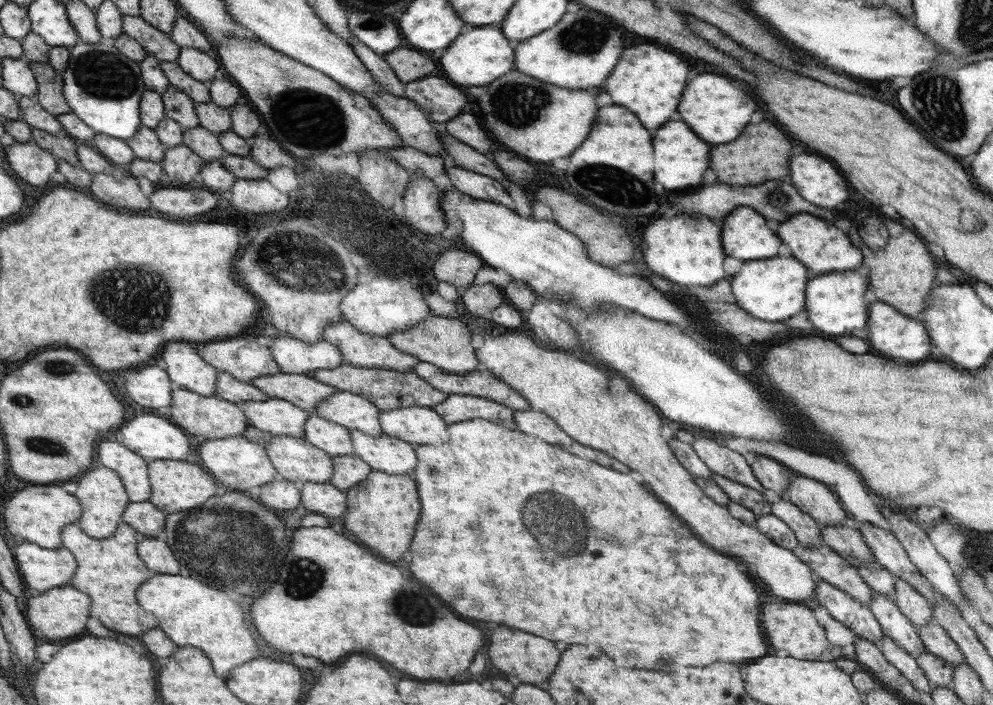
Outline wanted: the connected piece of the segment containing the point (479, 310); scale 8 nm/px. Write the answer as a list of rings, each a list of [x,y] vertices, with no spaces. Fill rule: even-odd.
[[[494,283],[473,284],[470,288],[461,291],[460,298],[470,314],[480,317],[483,317],[488,310],[493,311],[507,302],[502,289]]]

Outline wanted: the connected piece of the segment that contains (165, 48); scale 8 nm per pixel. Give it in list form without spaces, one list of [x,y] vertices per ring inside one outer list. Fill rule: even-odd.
[[[124,15],[123,32],[160,61],[174,62],[179,57],[181,48],[169,35],[148,24],[141,16]]]

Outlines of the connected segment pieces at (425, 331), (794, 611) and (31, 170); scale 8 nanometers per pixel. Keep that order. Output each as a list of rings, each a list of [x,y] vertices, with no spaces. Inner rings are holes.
[[[428,315],[419,324],[405,331],[396,331],[387,336],[392,346],[406,354],[415,356],[422,362],[432,363],[448,373],[466,374],[476,370],[478,356],[474,354],[470,330],[458,318]]]
[[[770,602],[764,604],[764,634],[768,634],[770,646],[790,652],[792,658],[807,661],[832,662],[841,656],[841,648],[828,642],[827,631],[819,625],[809,603]]]
[[[15,141],[6,148],[6,154],[16,178],[30,186],[49,184],[52,172],[57,171],[58,158],[34,142]]]

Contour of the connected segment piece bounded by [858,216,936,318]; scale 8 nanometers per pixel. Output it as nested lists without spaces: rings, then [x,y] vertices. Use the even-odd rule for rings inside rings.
[[[880,216],[880,218],[882,218],[882,222],[886,224],[888,234],[890,234],[888,244],[886,244],[884,248],[880,248],[880,250],[862,248],[862,244],[858,244],[858,246],[860,246],[860,250],[866,250],[866,252],[864,252],[864,258],[866,258],[866,260],[864,260],[863,271],[866,272],[868,276],[868,284],[870,289],[868,289],[867,292],[871,299],[894,306],[900,314],[906,314],[908,317],[912,318],[920,318],[921,314],[923,314],[927,294],[934,290],[930,284],[934,282],[936,262],[934,262],[934,258],[930,256],[930,252],[926,250],[926,246],[922,244],[922,240],[920,240],[914,232],[906,230],[902,224],[898,224],[898,222],[894,222],[894,220],[886,218],[886,216]]]

